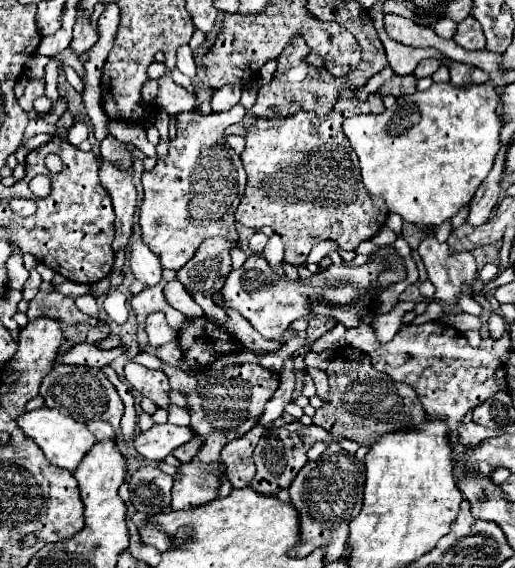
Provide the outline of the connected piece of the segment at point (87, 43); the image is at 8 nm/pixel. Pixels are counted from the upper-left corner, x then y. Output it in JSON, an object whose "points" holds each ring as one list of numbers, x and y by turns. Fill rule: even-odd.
{"points":[[76,17,76,25,74,25,74,37,70,41,70,49,76,55,82,55,84,51,88,51,94,43,98,41,98,31,92,25,90,19,84,17]]}

